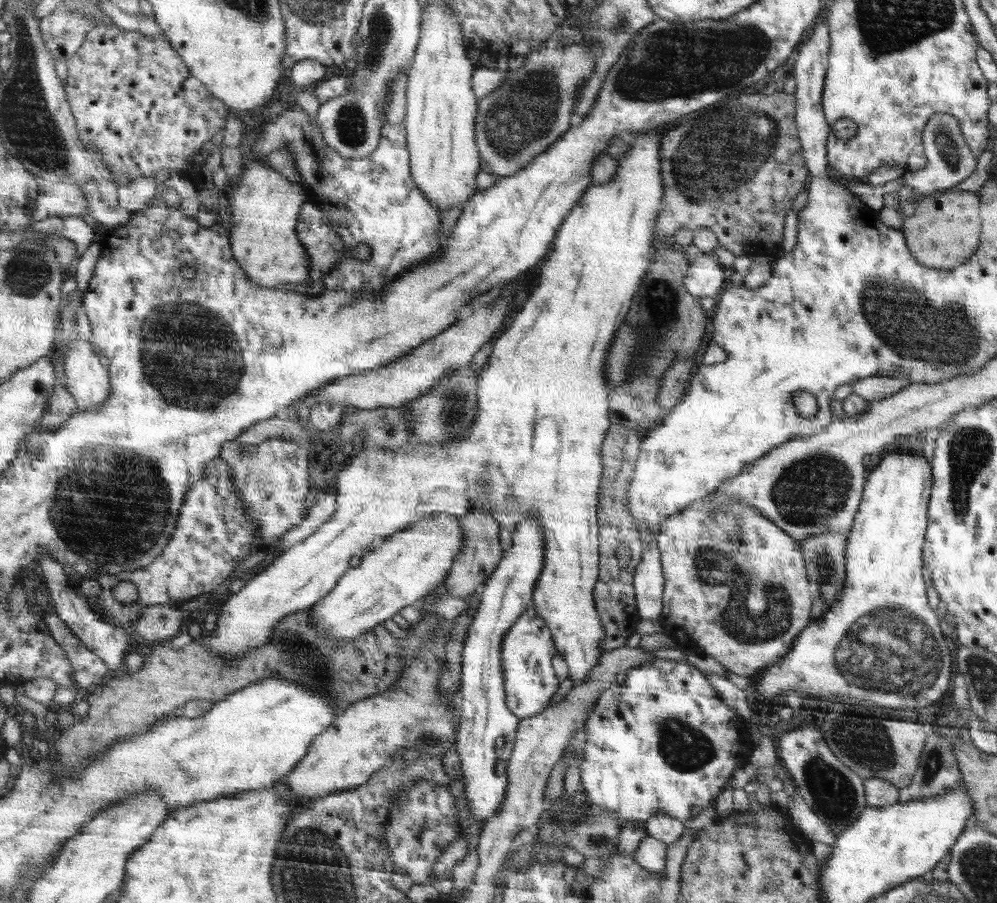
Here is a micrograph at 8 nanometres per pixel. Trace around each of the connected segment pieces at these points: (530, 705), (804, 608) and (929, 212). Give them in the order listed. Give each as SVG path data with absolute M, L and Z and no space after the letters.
M535 608L527 610L527 614L515 624L513 632L507 634L507 642L503 646L503 668L507 674L507 706L521 720L535 718L543 714L551 706L551 698L559 690L559 674L555 670L555 656L559 654L555 636L551 634L551 626L537 614Z
M711 494L681 514L669 516L657 532L657 550L665 578L661 628L667 638L685 648L695 648L703 656L717 660L721 668L737 676L751 678L765 666L779 662L797 634L809 622L809 590L807 590L807 562L791 536L761 514L751 504L739 500L719 500Z
M935 192L927 198L917 198L913 202L915 212L909 218L903 218L899 232L907 242L907 250L923 268L931 270L953 270L967 262L977 246L981 234L979 220L979 196L973 192Z

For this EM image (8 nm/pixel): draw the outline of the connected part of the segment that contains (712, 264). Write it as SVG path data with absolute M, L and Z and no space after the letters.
M713 252L699 254L699 258L693 260L691 266L687 266L683 286L695 298L717 298L719 292L725 288L717 256Z

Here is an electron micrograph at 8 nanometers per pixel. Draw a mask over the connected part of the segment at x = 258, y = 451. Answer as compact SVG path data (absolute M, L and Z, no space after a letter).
M267 440L261 446L241 446L239 442L227 442L223 446L221 458L227 460L235 470L235 484L259 520L261 540L283 540L307 518L317 494L317 490L309 488L309 458L313 458L313 450L305 450L299 444L285 440Z

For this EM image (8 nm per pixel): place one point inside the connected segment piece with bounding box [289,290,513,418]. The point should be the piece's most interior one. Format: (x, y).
(394, 386)

